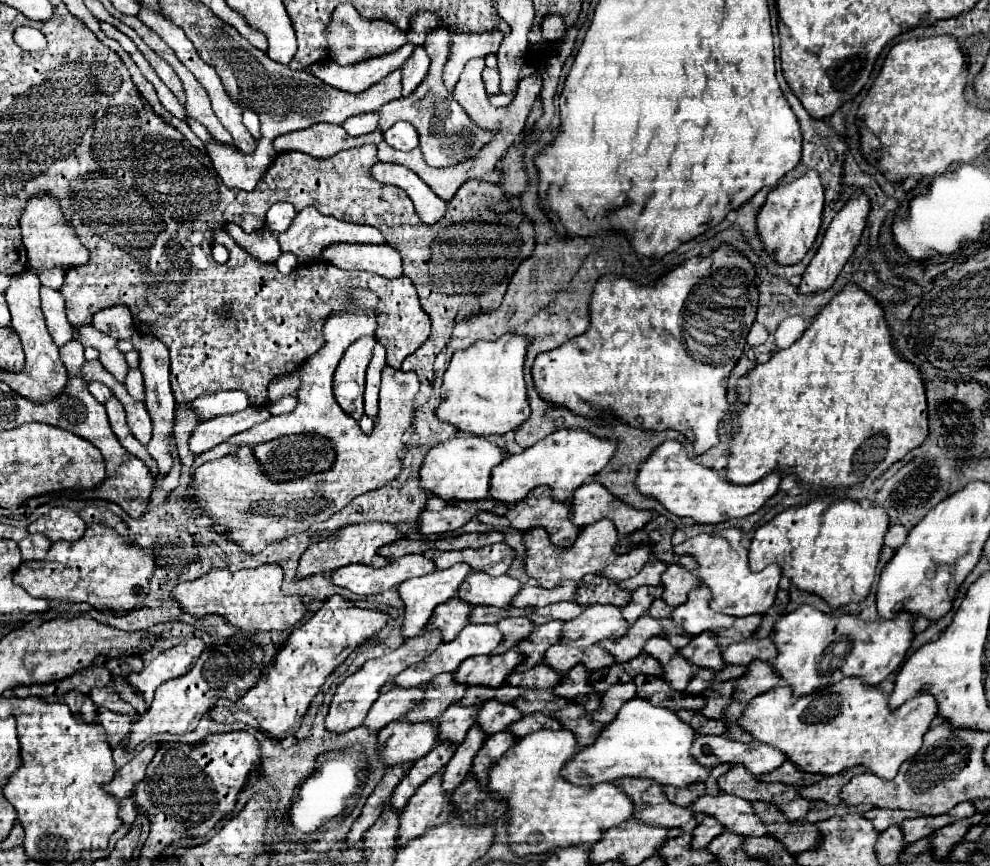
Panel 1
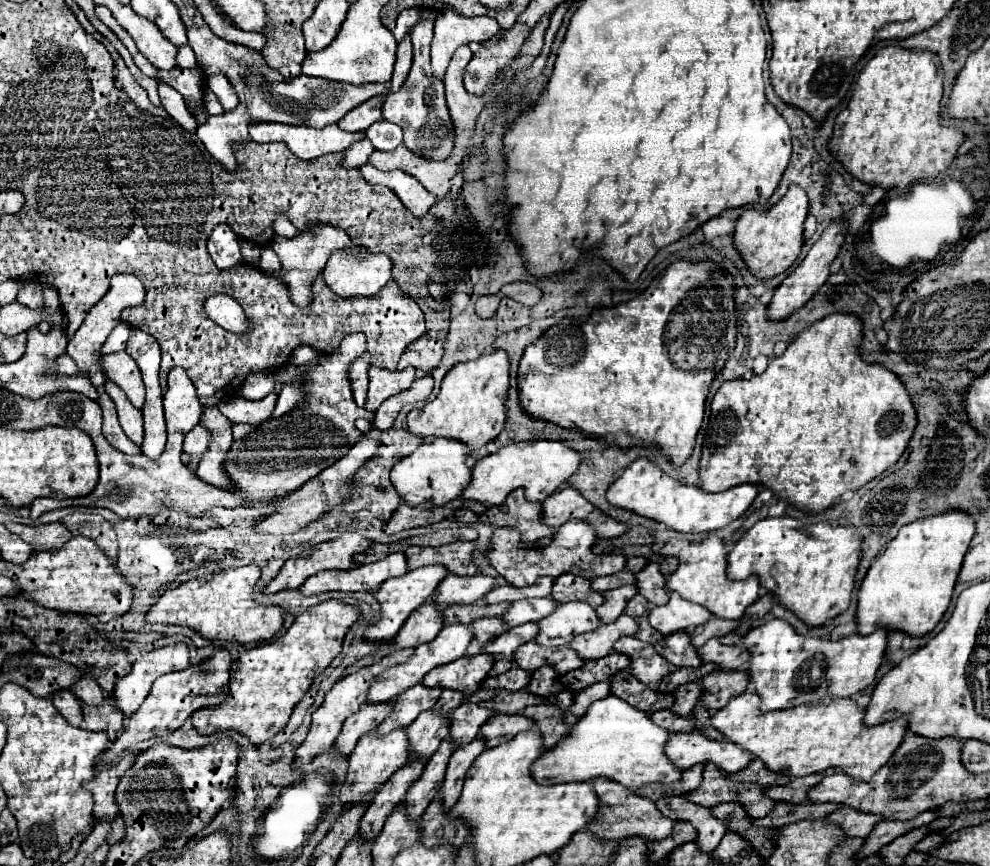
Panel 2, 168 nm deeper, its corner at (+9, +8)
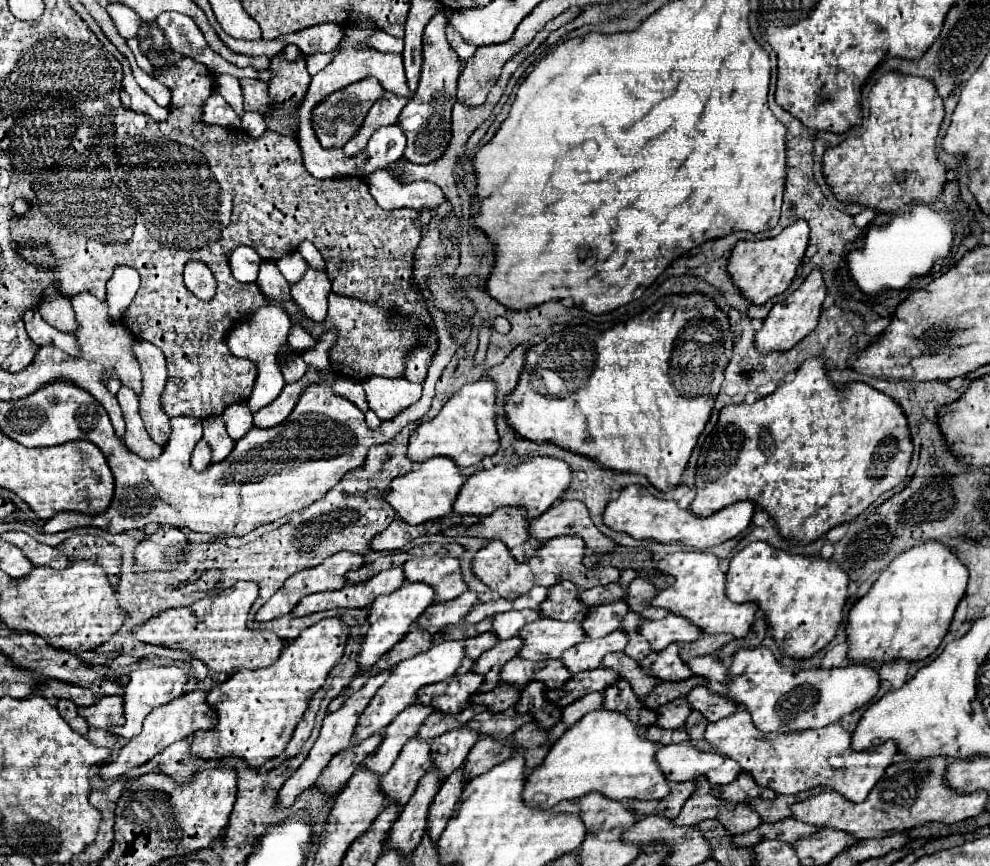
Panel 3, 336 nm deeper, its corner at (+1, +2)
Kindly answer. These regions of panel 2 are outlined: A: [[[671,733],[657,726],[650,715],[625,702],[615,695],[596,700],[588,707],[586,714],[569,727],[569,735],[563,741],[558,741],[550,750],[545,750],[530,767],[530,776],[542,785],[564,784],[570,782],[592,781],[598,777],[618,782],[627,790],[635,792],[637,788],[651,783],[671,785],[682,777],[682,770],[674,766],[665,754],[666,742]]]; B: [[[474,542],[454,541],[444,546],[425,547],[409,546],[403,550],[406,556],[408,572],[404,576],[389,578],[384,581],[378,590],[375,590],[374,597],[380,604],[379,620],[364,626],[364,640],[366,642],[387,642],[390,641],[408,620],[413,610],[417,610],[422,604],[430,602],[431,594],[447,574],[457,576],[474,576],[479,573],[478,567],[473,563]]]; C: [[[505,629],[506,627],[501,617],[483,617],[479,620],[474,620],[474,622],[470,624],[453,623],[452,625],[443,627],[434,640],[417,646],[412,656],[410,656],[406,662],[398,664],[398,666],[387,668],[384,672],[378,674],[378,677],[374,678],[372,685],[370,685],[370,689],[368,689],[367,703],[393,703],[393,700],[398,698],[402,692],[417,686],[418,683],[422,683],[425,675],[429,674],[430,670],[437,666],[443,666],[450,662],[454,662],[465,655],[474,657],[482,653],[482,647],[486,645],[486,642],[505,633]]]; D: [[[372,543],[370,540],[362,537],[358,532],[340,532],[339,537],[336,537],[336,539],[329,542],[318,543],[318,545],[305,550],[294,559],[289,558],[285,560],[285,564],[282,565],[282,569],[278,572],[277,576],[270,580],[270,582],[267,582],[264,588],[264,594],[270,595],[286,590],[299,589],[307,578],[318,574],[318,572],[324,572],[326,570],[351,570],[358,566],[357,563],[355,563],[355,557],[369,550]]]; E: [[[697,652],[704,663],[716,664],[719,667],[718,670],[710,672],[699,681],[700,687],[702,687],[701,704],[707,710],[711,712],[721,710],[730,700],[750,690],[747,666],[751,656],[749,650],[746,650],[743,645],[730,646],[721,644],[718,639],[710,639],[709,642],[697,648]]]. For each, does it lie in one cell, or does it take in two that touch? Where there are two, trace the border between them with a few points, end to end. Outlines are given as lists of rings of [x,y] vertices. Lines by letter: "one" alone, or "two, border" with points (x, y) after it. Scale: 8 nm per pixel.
A: one
B: two, border (409, 571), (423, 565), (440, 564), (449, 573)
C: two, border (469, 624), (473, 636), (465, 650), (465, 654)
D: one
E: two, border (718, 670), (732, 670), (746, 671)

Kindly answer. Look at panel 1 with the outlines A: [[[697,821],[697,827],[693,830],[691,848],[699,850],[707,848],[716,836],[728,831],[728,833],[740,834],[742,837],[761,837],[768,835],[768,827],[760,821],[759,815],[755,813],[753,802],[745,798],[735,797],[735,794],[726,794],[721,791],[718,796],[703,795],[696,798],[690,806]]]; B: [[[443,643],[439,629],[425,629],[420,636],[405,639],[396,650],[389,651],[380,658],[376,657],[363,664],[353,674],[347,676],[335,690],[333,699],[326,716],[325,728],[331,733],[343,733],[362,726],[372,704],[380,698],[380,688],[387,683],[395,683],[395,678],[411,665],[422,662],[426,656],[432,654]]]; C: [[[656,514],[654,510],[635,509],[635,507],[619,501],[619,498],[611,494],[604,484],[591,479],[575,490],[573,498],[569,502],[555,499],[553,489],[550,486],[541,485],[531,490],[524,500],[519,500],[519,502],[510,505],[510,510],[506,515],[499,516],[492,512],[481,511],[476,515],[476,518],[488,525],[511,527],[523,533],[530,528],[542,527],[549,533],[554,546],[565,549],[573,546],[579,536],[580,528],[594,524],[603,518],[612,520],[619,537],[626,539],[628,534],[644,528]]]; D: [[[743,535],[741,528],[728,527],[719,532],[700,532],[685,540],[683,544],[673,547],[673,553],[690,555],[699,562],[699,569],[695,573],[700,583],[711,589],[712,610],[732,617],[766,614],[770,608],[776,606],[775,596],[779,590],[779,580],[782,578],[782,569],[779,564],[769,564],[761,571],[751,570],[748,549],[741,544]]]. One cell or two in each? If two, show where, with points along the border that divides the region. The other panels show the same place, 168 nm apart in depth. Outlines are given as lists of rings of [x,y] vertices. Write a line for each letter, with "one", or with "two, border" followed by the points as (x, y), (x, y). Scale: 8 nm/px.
A: two, border (694, 813), (709, 813), (723, 826), (724, 830)
B: one
C: two, border (569, 501), (572, 510), (572, 521), (579, 528)
D: one

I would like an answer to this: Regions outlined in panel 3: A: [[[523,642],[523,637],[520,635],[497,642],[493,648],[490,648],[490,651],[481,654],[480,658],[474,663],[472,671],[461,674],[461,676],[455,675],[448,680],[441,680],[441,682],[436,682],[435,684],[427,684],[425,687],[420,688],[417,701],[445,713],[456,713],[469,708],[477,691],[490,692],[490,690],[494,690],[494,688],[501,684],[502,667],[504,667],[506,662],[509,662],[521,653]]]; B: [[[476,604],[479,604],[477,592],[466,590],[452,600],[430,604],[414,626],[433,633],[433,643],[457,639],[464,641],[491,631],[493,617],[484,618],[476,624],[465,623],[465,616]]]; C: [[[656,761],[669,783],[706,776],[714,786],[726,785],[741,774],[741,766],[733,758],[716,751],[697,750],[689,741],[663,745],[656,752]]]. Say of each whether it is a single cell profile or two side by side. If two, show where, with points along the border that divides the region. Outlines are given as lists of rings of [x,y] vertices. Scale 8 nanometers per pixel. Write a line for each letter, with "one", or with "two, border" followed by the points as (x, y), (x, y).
A: two, border (472, 671), (483, 676), (483, 682), (478, 688), (479, 690)
B: two, border (464, 619), (457, 623), (446, 624), (434, 634)
C: one

